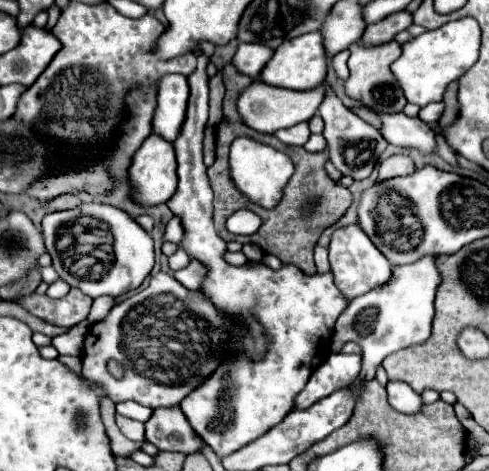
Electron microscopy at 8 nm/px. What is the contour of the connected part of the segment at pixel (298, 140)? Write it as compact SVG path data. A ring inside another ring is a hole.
M300 122L292 128L284 128L280 132L276 132L278 140L282 140L284 144L290 144L290 146L304 146L304 142L308 140L310 136L310 130L308 130L308 122Z

